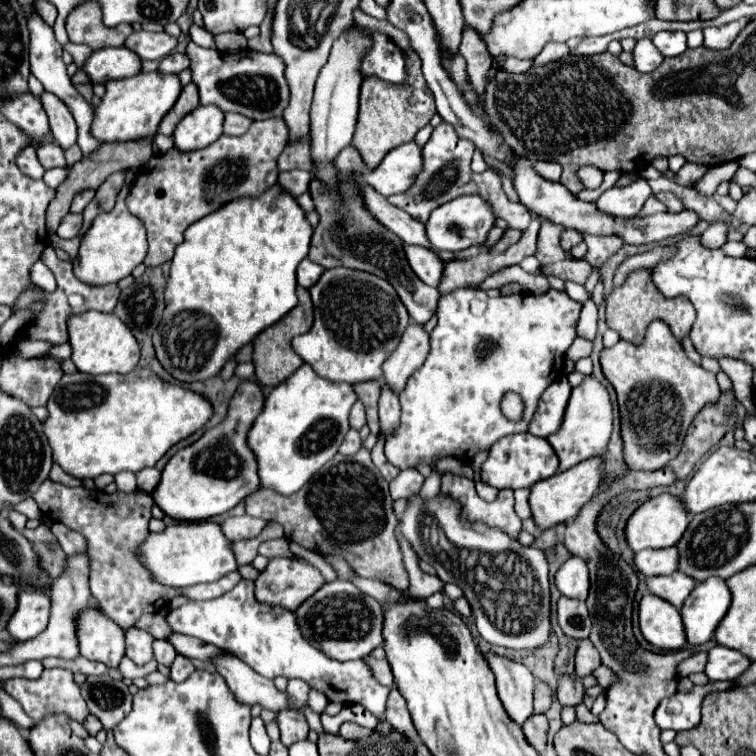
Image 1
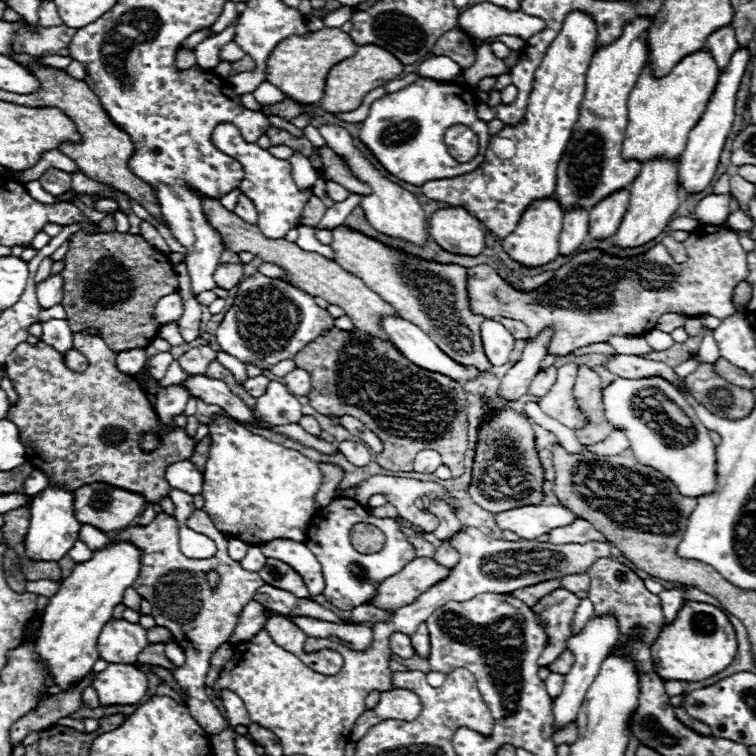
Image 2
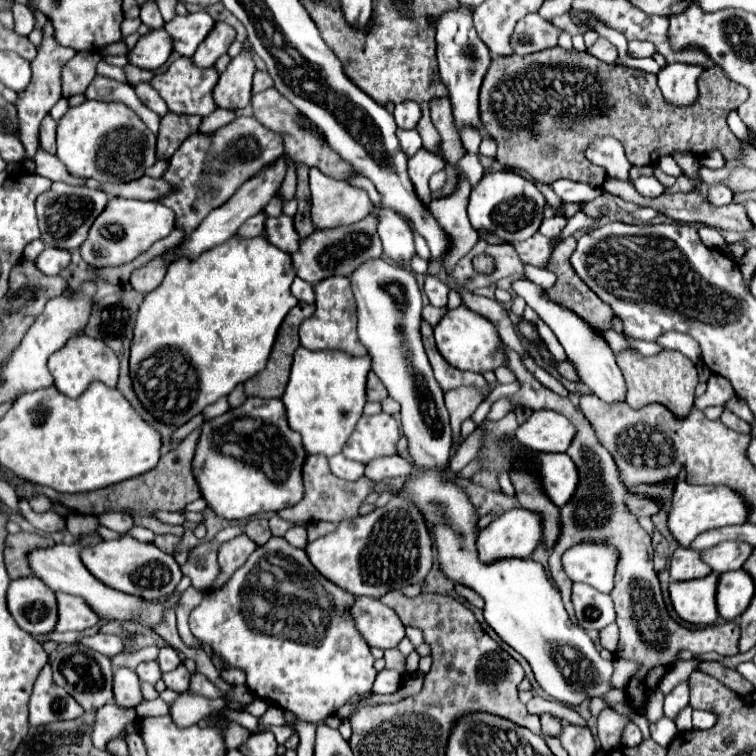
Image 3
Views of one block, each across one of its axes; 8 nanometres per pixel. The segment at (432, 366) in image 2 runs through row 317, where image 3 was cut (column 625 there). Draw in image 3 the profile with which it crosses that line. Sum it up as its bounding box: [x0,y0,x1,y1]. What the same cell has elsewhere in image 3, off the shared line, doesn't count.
[512,278,626,402]

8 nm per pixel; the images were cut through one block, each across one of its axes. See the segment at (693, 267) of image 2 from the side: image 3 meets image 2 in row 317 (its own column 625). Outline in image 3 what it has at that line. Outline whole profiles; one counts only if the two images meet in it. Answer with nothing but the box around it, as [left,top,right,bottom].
[486,348,740,752]

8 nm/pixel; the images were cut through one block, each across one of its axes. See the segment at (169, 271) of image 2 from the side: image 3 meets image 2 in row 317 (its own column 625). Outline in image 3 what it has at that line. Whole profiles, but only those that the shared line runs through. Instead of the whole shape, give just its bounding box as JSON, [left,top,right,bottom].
[480,46,748,188]

